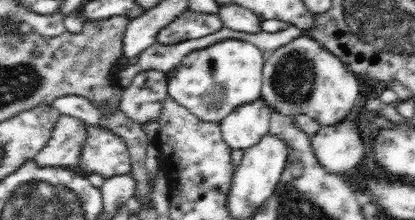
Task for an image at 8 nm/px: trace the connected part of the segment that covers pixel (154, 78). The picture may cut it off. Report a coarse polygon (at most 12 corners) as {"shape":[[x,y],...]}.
{"shape":[[141,70],[120,109],[135,122],[160,120],[168,73]]}

